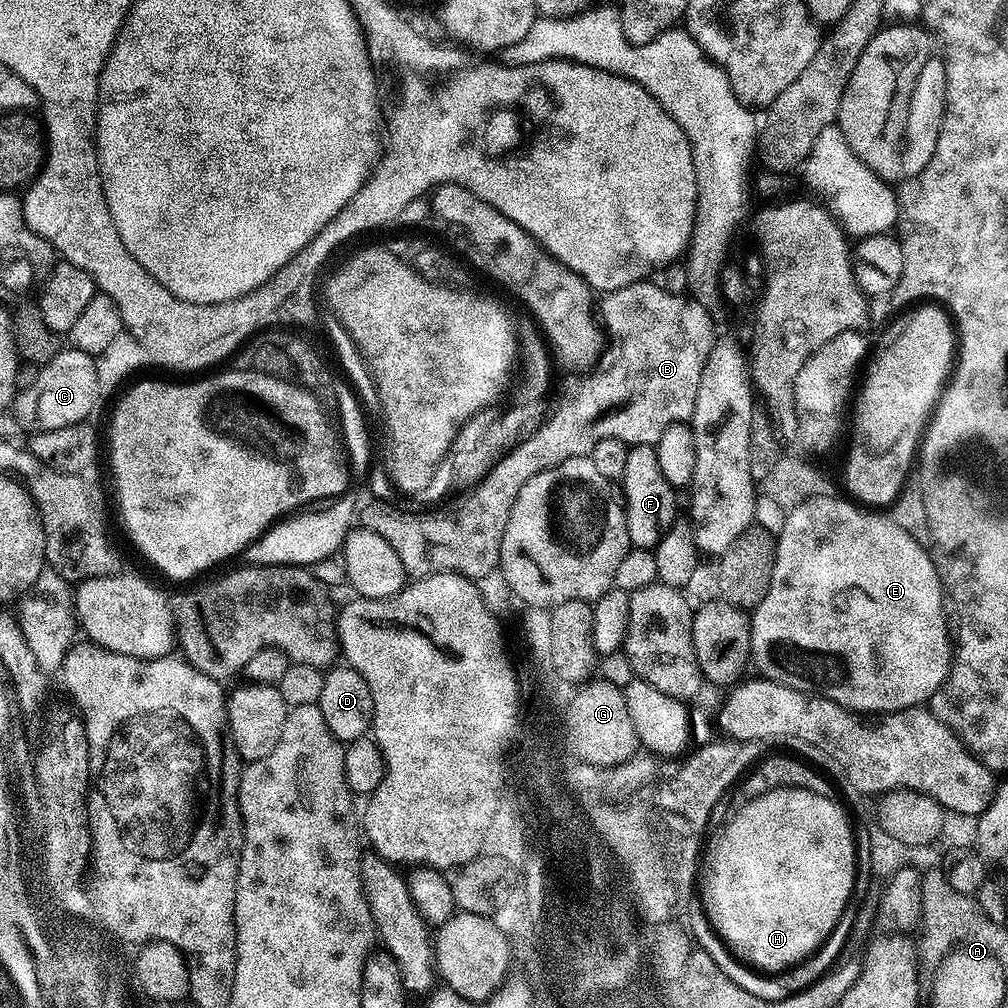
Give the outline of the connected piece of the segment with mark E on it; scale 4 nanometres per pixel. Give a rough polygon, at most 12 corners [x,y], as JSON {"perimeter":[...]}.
{"perimeter":[[839,495],[785,515],[751,663],[861,714],[954,644],[931,555]]}

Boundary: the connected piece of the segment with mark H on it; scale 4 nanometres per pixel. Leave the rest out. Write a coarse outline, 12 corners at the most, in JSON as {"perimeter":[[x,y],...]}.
{"perimeter":[[805,788],[747,801],[704,912],[744,964],[805,961],[852,896],[853,825]]}

